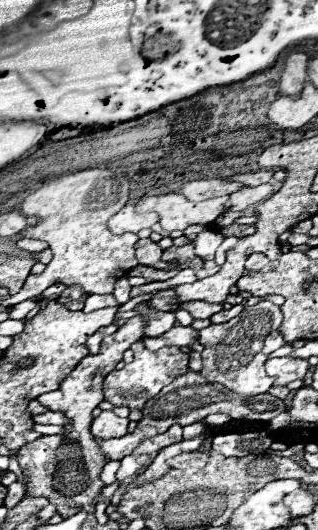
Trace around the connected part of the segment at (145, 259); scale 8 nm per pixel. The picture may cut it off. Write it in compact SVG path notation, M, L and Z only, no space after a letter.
M139 239L137 245L135 245L135 257L141 265L149 265L149 267L155 267L155 269L163 269L163 271L169 271L169 269L175 269L175 265L169 265L161 259L161 247L151 241L151 239Z

